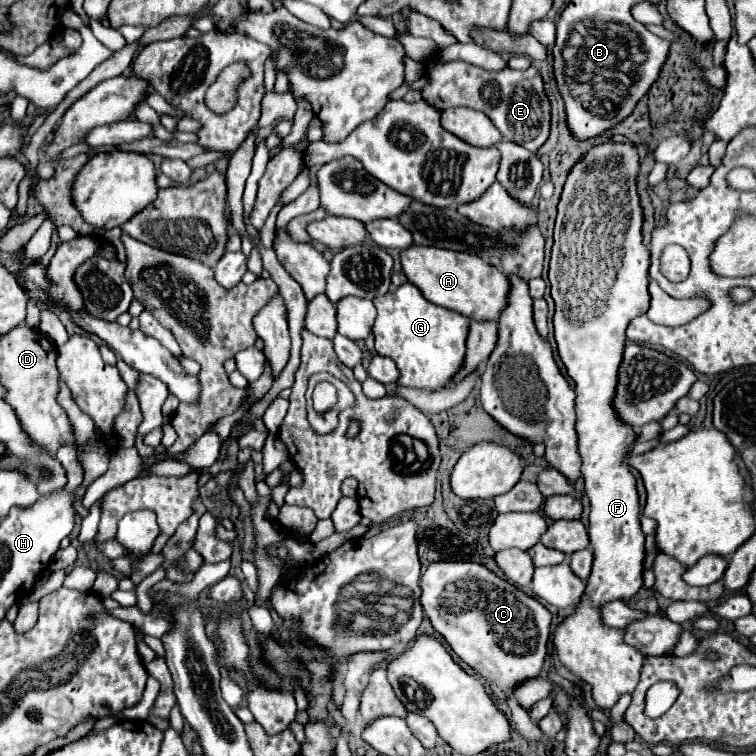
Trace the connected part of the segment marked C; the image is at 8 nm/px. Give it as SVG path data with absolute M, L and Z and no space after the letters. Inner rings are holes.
M431 562L421 576L419 600L423 612L431 620L431 626L447 640L447 644L463 662L473 666L491 682L491 690L497 698L505 700L505 690L511 690L515 684L521 684L525 678L535 678L541 672L547 654L545 640L549 640L549 610L507 580L495 576L487 566L475 562Z

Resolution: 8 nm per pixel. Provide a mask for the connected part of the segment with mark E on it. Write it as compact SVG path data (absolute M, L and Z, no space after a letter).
M433 58L427 60L427 74L431 84L423 88L423 98L437 110L467 106L481 110L491 118L505 140L511 140L531 152L537 152L549 138L551 126L551 104L543 88L541 72L535 66L527 70L503 68L499 72L489 72L467 62L447 62L435 64Z

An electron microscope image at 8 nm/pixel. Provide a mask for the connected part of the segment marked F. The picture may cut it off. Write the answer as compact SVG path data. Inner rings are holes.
M605 142L587 150L569 170L565 180L555 220L555 244L551 252L551 296L555 300L555 340L559 356L567 368L567 374L575 382L575 410L577 410L577 436L579 436L579 454L583 458L581 474L585 480L585 492L591 502L589 514L589 536L593 546L593 570L587 580L587 588L573 614L567 616L553 634L553 648L561 664L573 672L581 682L591 686L593 700L599 708L611 710L623 694L631 694L639 684L639 674L643 668L645 656L625 644L623 628L605 626L601 618L603 604L613 600L629 600L643 586L643 560L645 560L645 534L639 524L639 498L635 490L635 478L625 464L629 448L635 440L633 428L619 424L619 416L611 408L611 396L617 384L617 370L623 358L625 348L625 328L635 318L647 312L649 308L649 248L643 244L643 208L639 204L637 192L639 176L639 150L635 144L623 142Z

